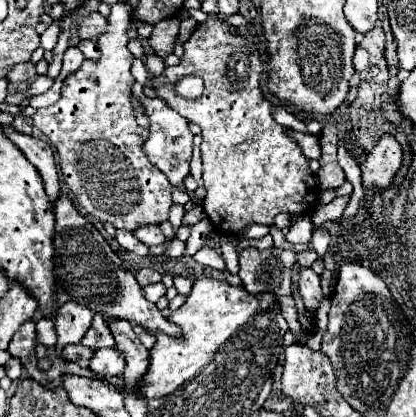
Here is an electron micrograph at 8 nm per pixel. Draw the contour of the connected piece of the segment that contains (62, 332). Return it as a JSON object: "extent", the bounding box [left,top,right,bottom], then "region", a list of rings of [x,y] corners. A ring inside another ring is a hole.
{"extent":[54,301,94,354],"region":[[[74,301],[60,305],[54,315],[58,353],[61,354],[62,347],[66,347],[68,343],[80,343],[80,339],[86,335],[86,331],[92,325],[92,319],[94,319],[94,313],[84,305],[78,305]]]}

